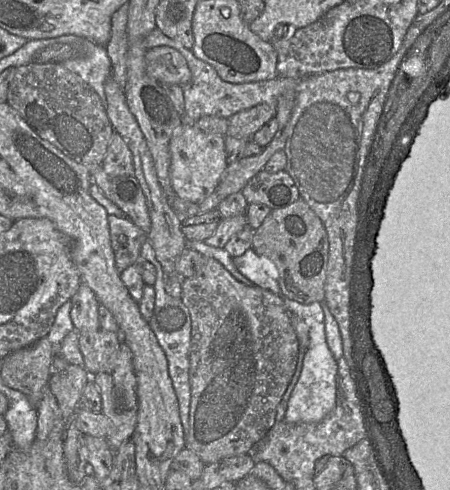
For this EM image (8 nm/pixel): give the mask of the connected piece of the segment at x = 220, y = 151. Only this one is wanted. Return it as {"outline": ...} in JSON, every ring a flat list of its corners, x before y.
{"outline":[[183,123,170,140,171,162,169,167,173,194,198,203,204,200,219,183,228,164,225,155,225,136,209,135,195,124]]}

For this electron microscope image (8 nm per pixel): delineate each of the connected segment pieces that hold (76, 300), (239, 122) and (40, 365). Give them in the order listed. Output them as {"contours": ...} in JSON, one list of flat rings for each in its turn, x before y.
{"contours":[[[80,283,70,302,70,317,77,332,95,332,100,329,99,303,94,292,86,284]],[[259,104,243,110,228,119,227,135,250,139,269,120,277,114,277,105]],[[43,337,3,359,2,381,6,386,23,392,37,408,44,390,49,386,54,357,51,342]]]}

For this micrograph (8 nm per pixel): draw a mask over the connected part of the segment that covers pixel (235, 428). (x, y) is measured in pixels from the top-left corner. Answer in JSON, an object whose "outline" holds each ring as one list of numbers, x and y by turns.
{"outline":[[203,257,203,263,196,274,182,279,181,300,187,307,191,317,191,347,190,347,190,383,191,409,189,432,186,437,186,447,194,451,206,464,212,464,225,458,249,454,253,446,263,439,276,423,276,410,295,372,298,361,298,339,291,325,290,312,283,301,272,292,258,286,247,286,237,281,217,260]]}

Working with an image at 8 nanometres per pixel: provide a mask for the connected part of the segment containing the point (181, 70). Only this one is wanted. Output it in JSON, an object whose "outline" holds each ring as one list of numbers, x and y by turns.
{"outline":[[157,46,145,53,146,72,158,83,184,85,191,79,191,71,184,56,175,48]]}

